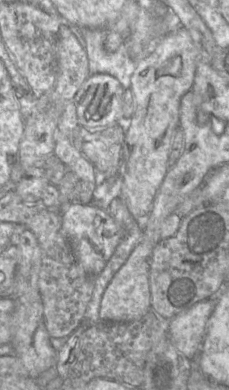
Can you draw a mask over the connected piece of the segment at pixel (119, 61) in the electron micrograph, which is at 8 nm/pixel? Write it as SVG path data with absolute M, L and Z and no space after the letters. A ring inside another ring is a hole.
M77 27L86 42L86 53L90 75L104 73L115 77L123 86L130 89L130 78L137 62L133 61L125 48L108 52L104 47L107 32L101 28Z

